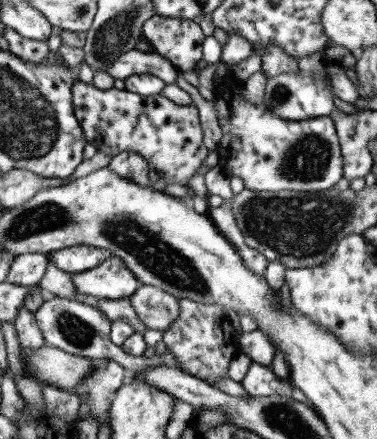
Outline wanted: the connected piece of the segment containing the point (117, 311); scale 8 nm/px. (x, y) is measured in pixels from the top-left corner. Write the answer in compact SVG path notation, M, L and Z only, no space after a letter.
M76 291L75 296L73 296L73 301L99 308L111 322L125 320L127 323L130 323L130 326L135 332L143 334L147 330L146 325L144 325L136 315L136 311L133 309L131 299L129 298L119 300L97 300L97 298L85 294L79 294Z

